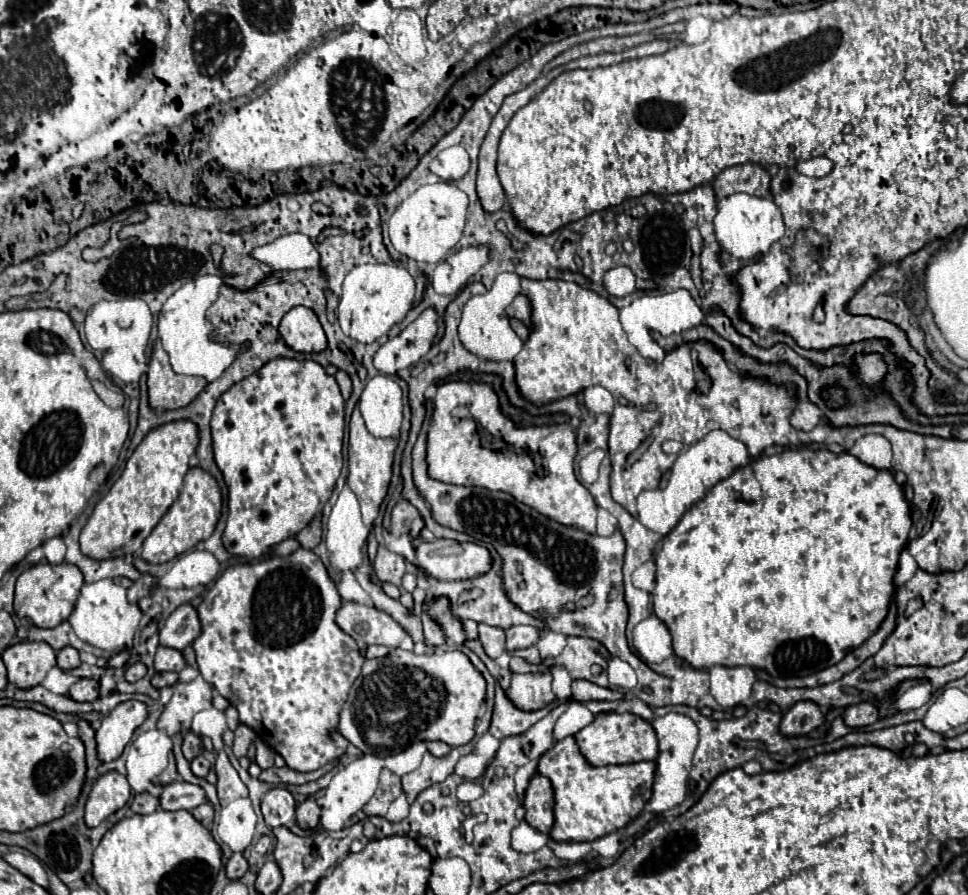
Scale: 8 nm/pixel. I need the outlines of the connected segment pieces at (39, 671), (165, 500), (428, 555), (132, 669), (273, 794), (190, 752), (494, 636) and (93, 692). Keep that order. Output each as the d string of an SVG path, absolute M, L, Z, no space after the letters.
M19 642L3 652L7 678L19 688L33 688L57 664L55 650L45 642Z
M175 420L153 428L135 448L125 464L123 474L111 486L107 496L95 506L85 528L81 530L81 552L95 560L125 558L143 546L143 540L157 526L167 508L177 500L189 460L197 450L197 424L191 420Z
M457 540L419 544L415 558L417 566L437 580L469 580L483 576L493 566L493 558L485 546Z
M135 662L135 664L131 664L131 666L125 670L125 680L127 680L127 682L137 682L137 680L141 680L141 678L145 676L145 672L147 672L145 664Z
M273 788L261 800L261 812L269 828L285 826L295 820L295 800L287 788Z
M187 732L185 740L183 740L183 754L185 754L185 758L193 760L195 756L201 754L201 750L203 750L201 738L197 734L193 734L193 732Z
M479 624L479 640L489 658L497 658L505 652L505 630L493 628L489 624Z
M81 678L73 684L69 696L77 702L93 702L99 696L99 682L93 678Z

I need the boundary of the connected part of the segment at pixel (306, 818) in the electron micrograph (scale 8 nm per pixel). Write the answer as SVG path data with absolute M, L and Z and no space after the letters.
M307 798L303 804L297 806L297 824L303 830L311 830L319 824L319 816L321 816L321 808L313 798Z

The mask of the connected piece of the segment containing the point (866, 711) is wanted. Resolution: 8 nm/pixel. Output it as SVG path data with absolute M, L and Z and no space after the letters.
M859 702L859 704L853 704L845 710L843 714L843 720L847 726L851 728L863 728L863 726L869 726L873 724L875 720L879 718L879 710L873 702Z

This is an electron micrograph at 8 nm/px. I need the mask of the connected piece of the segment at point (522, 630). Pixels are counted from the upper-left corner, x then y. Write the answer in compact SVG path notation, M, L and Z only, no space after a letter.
M513 626L507 630L507 650L529 648L539 640L539 630L533 626Z

